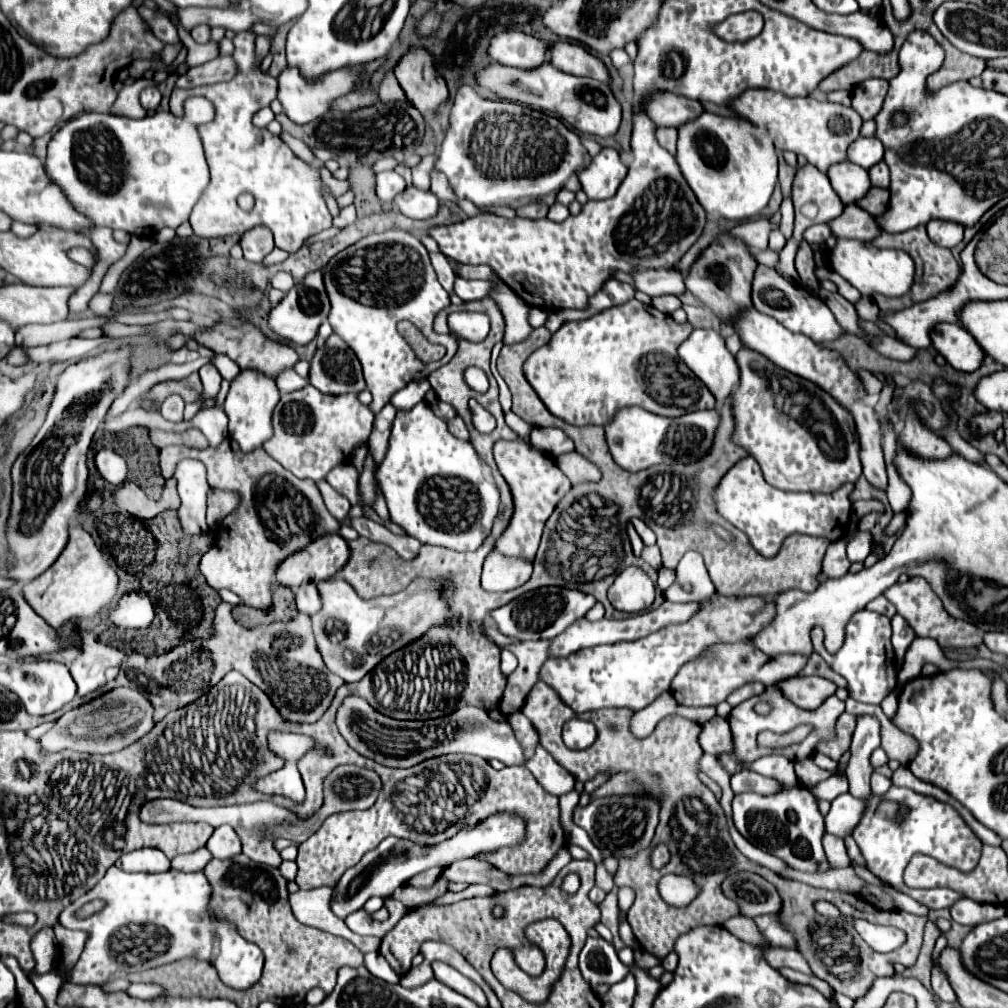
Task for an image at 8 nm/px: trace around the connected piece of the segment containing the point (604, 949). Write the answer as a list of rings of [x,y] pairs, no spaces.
[[[587,938],[587,944],[579,954],[579,970],[585,982],[595,988],[599,984],[611,986],[621,982],[627,976],[629,966],[617,958],[615,948],[603,938]]]

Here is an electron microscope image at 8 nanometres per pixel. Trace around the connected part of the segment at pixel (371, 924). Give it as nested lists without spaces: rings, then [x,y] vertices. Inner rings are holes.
[[[357,910],[357,912],[353,912],[353,914],[349,914],[349,916],[345,918],[345,924],[347,924],[355,934],[361,934],[361,936],[371,936],[371,934],[375,934],[375,936],[381,936],[381,938],[383,938],[383,934],[385,934],[387,930],[391,930],[391,926],[397,924],[397,916],[389,916],[389,920],[385,920],[385,922],[375,922],[375,920],[369,918],[369,914],[367,914],[365,910]]]

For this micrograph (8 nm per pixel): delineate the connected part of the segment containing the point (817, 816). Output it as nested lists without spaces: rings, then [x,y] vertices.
[[[781,754],[763,756],[751,764],[751,770],[764,776],[772,777],[782,783],[783,788],[777,794],[761,796],[755,792],[735,794],[733,798],[733,822],[735,828],[745,836],[753,846],[781,858],[785,864],[797,870],[825,870],[829,862],[825,858],[821,838],[823,830],[823,816],[815,806],[815,796],[800,786],[794,770],[794,762],[783,758]]]

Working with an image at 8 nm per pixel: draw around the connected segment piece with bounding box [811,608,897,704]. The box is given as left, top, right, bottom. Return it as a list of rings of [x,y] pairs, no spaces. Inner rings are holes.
[[[867,608],[857,610],[845,626],[845,642],[839,652],[831,654],[823,646],[823,628],[815,626],[811,630],[813,650],[823,656],[823,660],[849,682],[849,696],[855,696],[859,702],[867,704],[881,704],[897,686],[897,666],[895,654],[891,648],[891,622],[887,616],[871,612]]]

